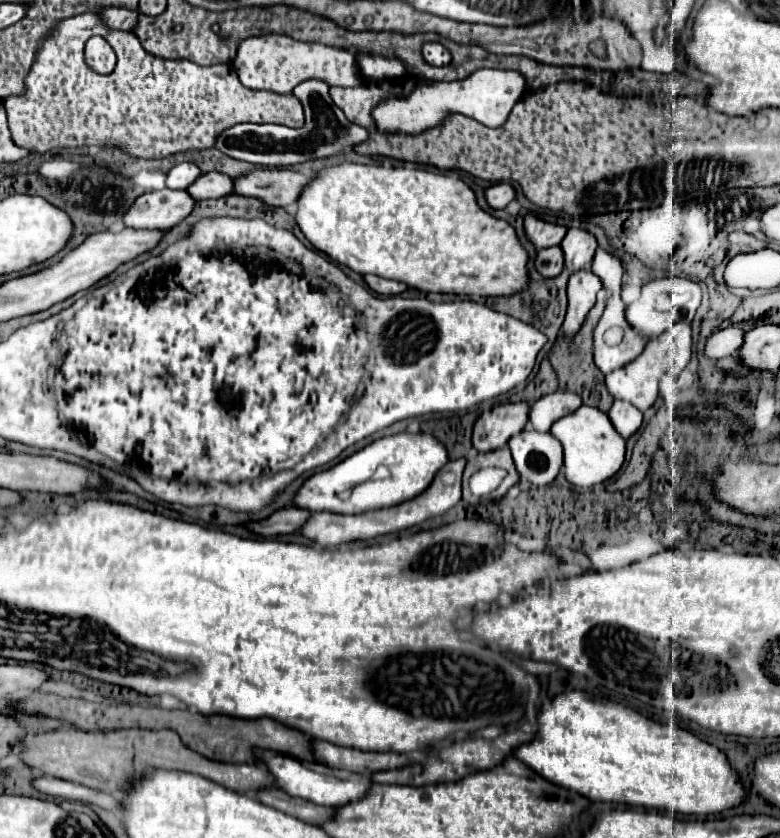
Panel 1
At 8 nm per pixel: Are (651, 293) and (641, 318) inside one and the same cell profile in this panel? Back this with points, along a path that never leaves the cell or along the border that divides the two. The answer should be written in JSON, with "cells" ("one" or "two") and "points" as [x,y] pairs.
{"cells":"one","points":[[647,306]]}

